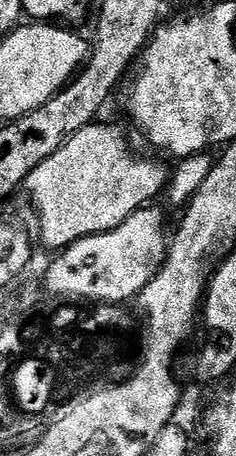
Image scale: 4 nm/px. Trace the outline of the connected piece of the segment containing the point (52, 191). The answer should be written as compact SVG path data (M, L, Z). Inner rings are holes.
M93 124L82 128L74 136L70 136L54 152L54 156L46 156L34 172L24 181L23 189L28 190L28 198L36 209L36 218L40 221L40 238L44 246L51 252L59 252L72 243L86 236L94 236L102 232L110 232L118 228L134 212L145 209L167 187L170 177L169 167L160 162L143 162L140 158L132 158L132 150L128 147L128 138L116 126L100 126Z

